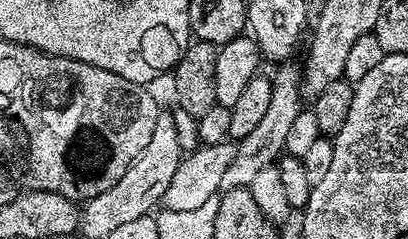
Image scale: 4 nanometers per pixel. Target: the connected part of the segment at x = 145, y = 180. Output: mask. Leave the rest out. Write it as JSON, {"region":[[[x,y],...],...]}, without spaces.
{"region":[[[163,121],[152,132],[152,140],[148,140],[148,148],[140,152],[140,156],[104,192],[100,192],[95,198],[89,199],[90,214],[94,218],[114,218],[113,220],[125,220],[128,218],[144,218],[151,213],[155,205],[161,203],[168,184],[172,184],[172,176],[176,176],[176,168],[182,163],[184,149],[178,139],[178,126],[174,122]]]}

